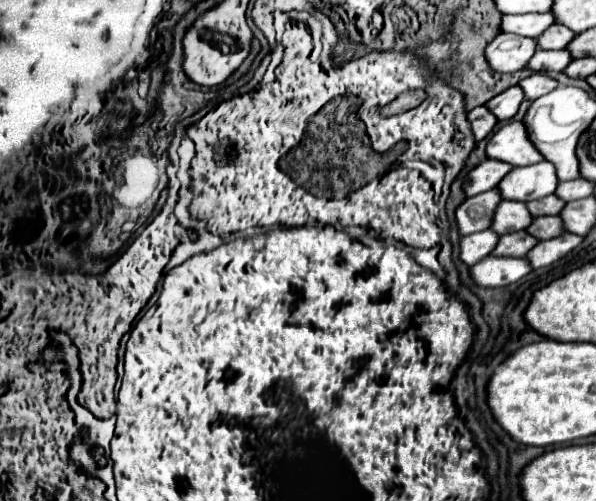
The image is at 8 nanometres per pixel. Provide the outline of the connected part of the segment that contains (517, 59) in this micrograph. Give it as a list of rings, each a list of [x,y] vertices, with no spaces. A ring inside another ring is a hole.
[[[500,33],[488,45],[488,63],[492,69],[500,73],[514,73],[526,69],[528,61],[538,51],[538,39],[534,37],[520,37],[512,33]]]

